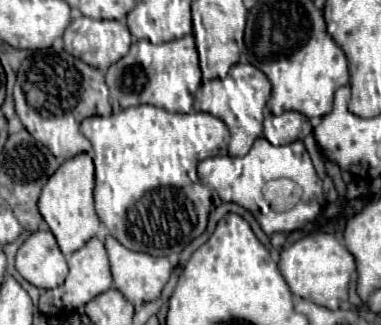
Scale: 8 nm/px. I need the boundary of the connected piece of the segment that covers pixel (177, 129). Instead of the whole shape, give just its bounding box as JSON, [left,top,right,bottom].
[81,86,229,256]

